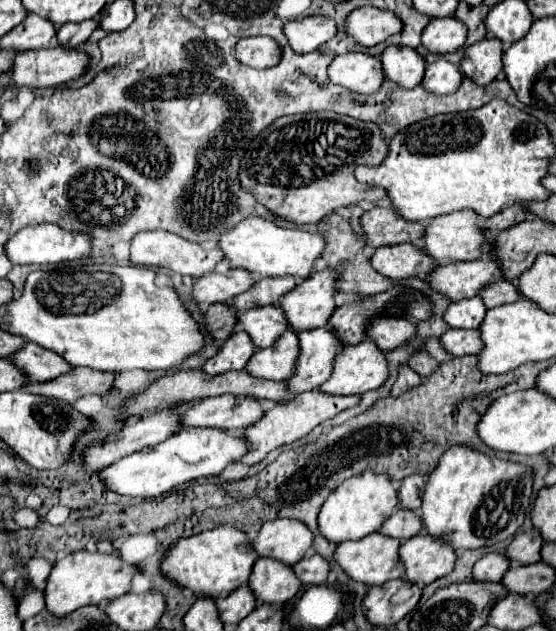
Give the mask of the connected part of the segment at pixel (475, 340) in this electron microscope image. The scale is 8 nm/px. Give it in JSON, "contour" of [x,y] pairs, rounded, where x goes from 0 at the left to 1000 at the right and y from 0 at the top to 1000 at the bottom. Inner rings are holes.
{"contour":[[[804,523],[790,539],[797,545],[797,552],[811,561],[811,564],[836,564],[836,561],[858,561],[865,558],[865,536],[858,532],[862,526],[854,523]]]}

